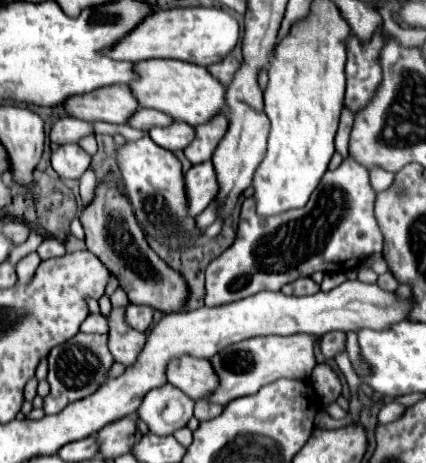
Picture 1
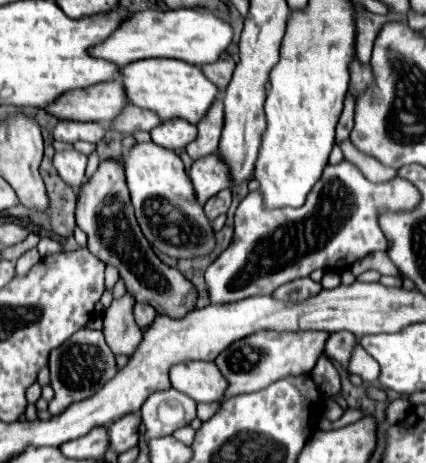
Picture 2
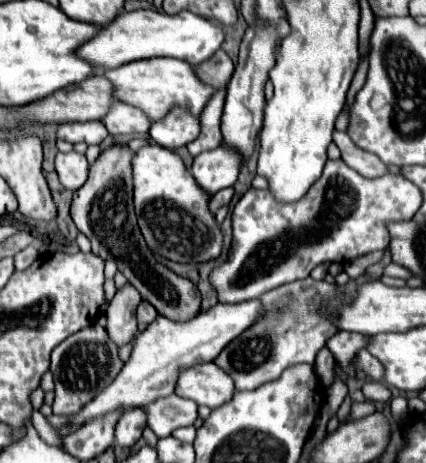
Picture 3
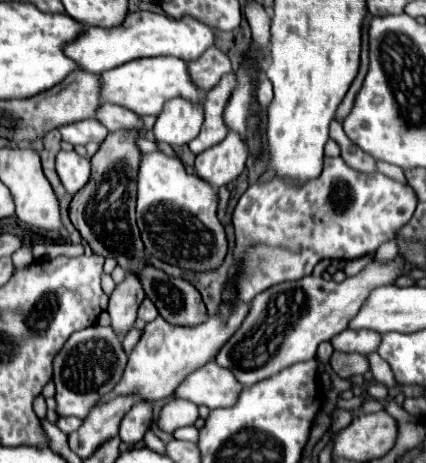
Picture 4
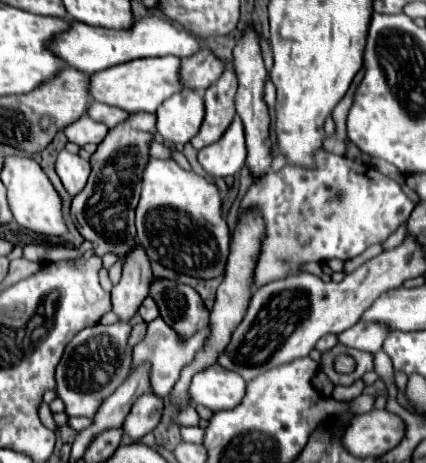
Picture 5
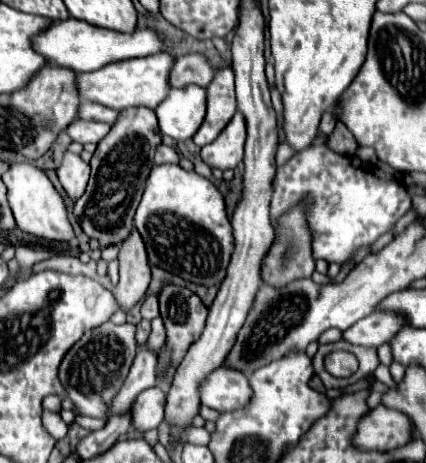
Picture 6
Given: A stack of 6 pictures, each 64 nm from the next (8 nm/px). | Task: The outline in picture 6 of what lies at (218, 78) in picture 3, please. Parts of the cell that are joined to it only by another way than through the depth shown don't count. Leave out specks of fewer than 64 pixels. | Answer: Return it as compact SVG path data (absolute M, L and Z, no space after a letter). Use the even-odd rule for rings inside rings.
M186 54L176 58L176 64L172 66L172 76L168 76L168 84L172 84L172 88L188 84L208 86L212 76L214 70L210 68L208 60L202 54Z

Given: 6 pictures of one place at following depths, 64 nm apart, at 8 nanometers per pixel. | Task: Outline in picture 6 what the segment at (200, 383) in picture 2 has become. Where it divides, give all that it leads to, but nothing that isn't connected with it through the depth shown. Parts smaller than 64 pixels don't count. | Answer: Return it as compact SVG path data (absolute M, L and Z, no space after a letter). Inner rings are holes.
M230 368L214 370L200 386L202 404L218 412L232 412L242 408L252 398L248 376Z

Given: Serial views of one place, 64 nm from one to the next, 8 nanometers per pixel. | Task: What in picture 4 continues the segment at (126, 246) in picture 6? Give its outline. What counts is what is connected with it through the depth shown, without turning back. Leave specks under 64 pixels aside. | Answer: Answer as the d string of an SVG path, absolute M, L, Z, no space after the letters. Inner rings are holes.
M126 272L124 282L120 282L110 294L110 306L108 306L112 326L120 336L126 336L126 332L134 326L136 310L144 298L146 298L146 292L140 280L136 280L132 272Z

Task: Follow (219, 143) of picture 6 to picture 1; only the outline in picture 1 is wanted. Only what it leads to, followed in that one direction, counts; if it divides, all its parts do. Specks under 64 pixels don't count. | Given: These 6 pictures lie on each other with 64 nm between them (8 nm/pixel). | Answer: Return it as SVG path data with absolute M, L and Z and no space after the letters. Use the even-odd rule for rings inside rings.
M212 160L194 164L186 176L186 192L188 192L188 214L198 216L216 196L216 172L212 172Z

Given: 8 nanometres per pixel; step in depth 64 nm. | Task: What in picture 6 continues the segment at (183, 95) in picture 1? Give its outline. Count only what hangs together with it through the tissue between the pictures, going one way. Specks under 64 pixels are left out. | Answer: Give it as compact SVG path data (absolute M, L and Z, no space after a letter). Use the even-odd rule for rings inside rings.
M166 52L156 56L142 56L140 60L120 60L116 64L106 64L104 68L96 72L84 72L76 74L76 88L80 92L82 100L104 104L112 110L132 108L132 106L146 106L156 108L164 96L168 94L168 72L174 64L174 58Z

